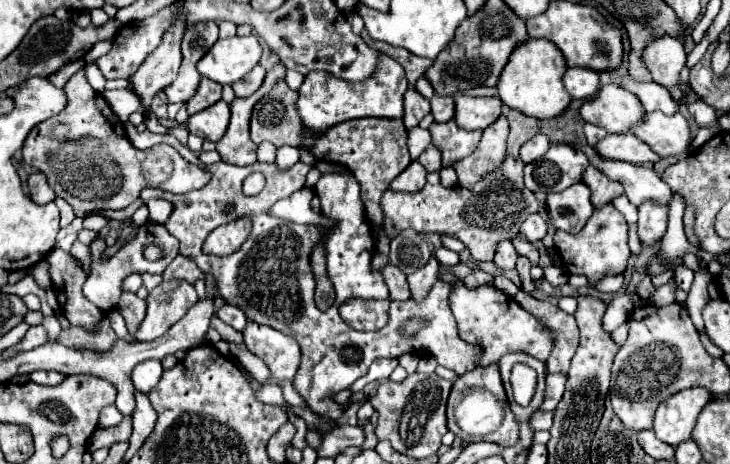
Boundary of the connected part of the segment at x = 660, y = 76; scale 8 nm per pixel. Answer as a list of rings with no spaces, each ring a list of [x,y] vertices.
[[[670,36],[658,38],[644,50],[644,60],[654,76],[654,82],[664,86],[672,94],[672,98],[682,104],[684,92],[678,86],[678,74],[686,64],[684,46]]]

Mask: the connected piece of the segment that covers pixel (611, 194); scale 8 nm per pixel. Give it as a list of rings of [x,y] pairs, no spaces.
[[[588,166],[582,180],[588,184],[592,190],[592,204],[594,206],[604,206],[606,202],[612,202],[616,196],[622,194],[622,184],[616,180],[610,180],[604,172],[600,172],[596,166]]]

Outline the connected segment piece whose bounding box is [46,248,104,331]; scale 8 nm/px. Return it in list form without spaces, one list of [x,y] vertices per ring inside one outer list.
[[[54,248],[46,262],[50,264],[50,276],[54,282],[54,292],[58,304],[72,326],[95,331],[104,320],[102,312],[92,306],[92,302],[82,298],[82,284],[86,274],[82,272],[80,264],[60,248]]]

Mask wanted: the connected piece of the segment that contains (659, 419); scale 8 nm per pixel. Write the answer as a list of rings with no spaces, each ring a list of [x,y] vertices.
[[[688,388],[666,398],[654,414],[654,434],[670,446],[688,440],[702,406],[710,400],[708,390]]]

